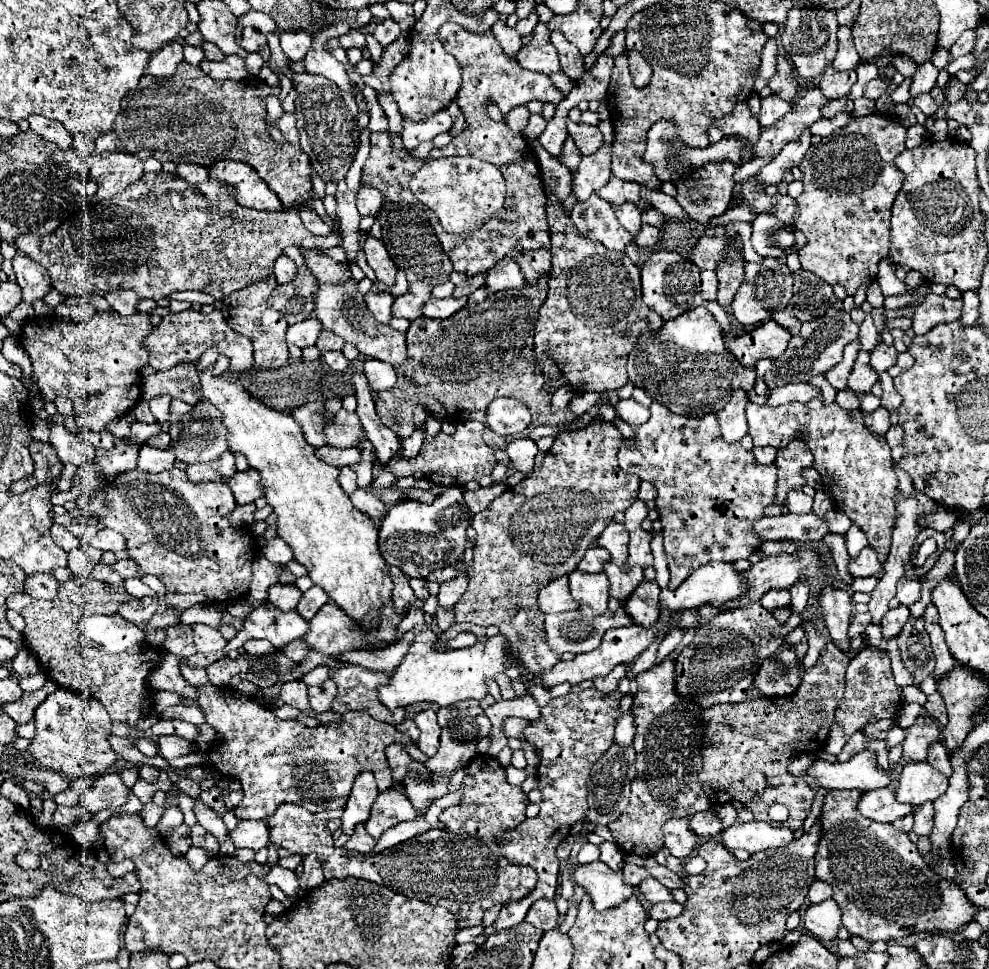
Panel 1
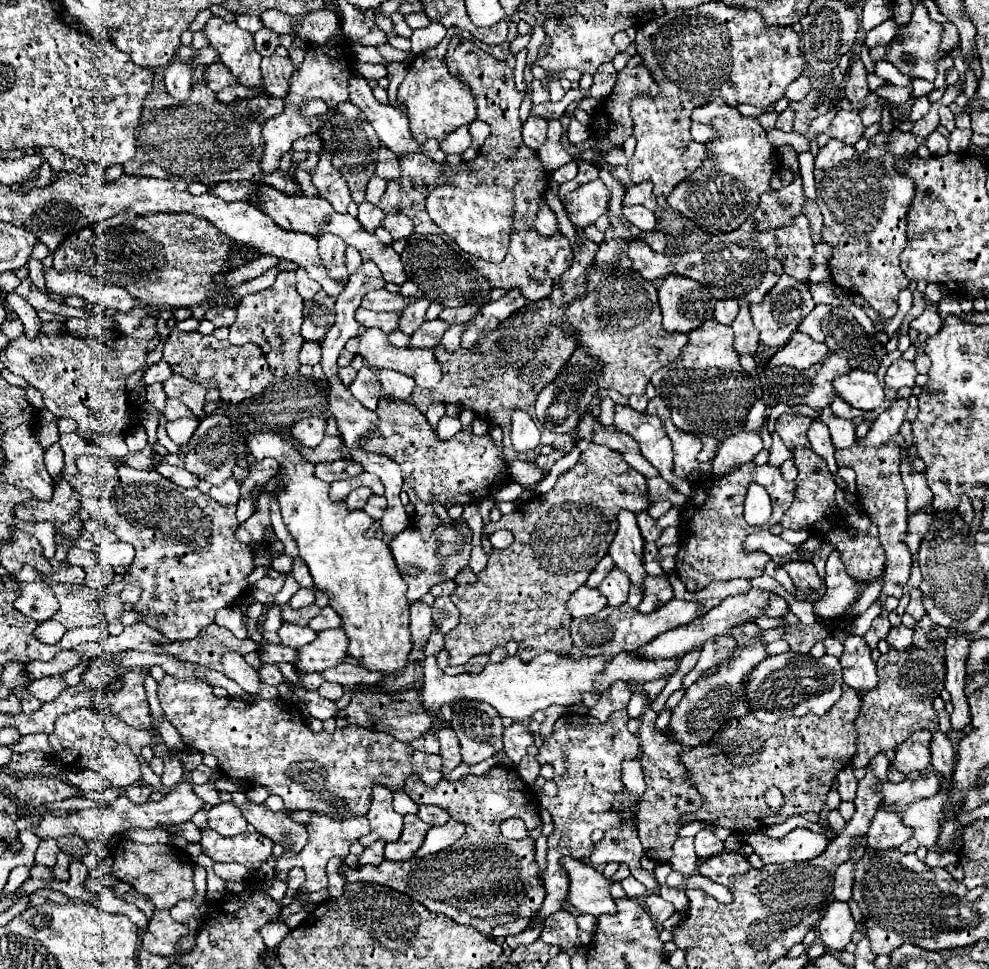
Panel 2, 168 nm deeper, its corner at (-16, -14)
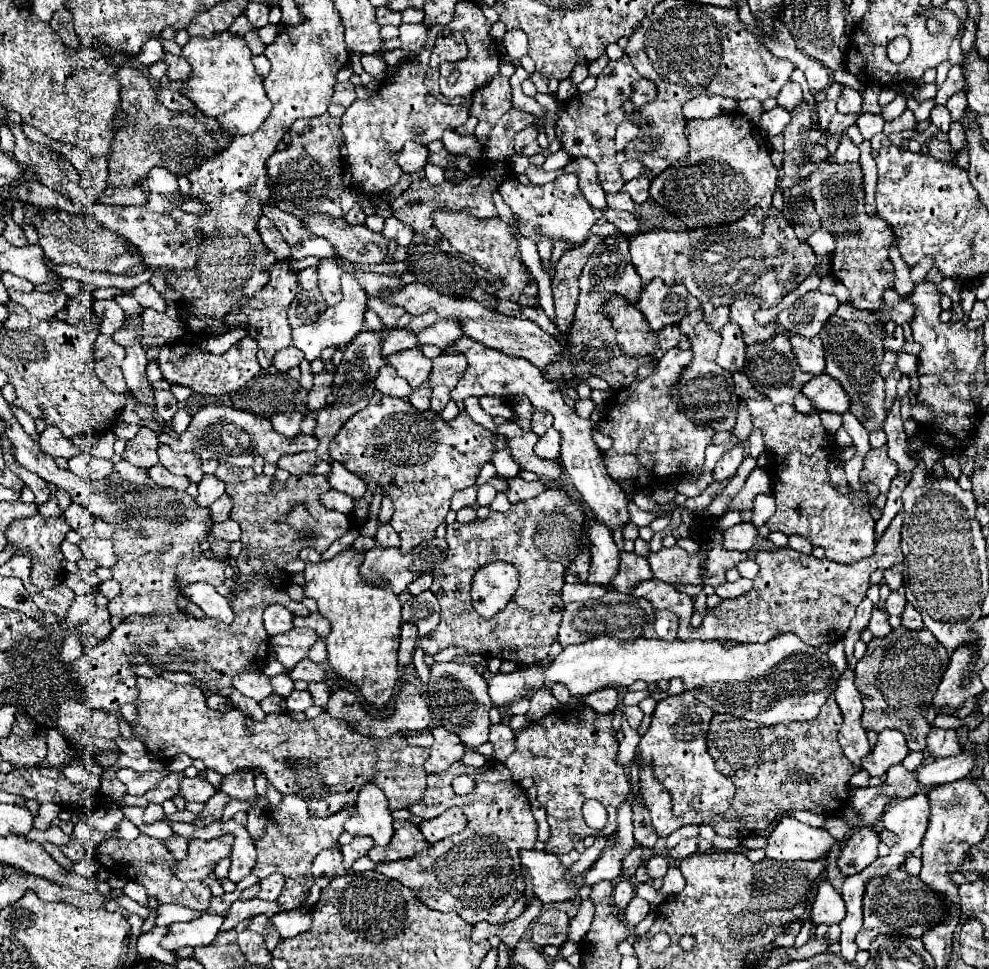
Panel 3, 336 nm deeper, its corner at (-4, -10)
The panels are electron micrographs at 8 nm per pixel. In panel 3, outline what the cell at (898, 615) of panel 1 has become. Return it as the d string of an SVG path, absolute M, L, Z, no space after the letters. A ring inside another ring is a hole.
M878 607L872 611L872 619L870 619L868 627L870 627L874 637L884 637L884 635L888 635L892 631L892 627L888 623L888 615Z

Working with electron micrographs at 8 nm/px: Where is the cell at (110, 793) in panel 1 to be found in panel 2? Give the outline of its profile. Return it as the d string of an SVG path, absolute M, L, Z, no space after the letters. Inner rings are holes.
M136 783L132 787L126 787L126 797L132 801L132 803L146 803L150 793L152 793L152 787L146 785L146 783Z

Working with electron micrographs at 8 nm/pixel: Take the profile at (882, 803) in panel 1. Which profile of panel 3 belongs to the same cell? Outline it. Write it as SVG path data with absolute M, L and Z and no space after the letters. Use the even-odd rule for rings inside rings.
M870 827L856 829L848 837L848 841L842 847L842 853L838 857L840 873L850 877L850 875L856 875L862 869L866 869L878 857L878 843L880 843L880 837L874 829L870 829Z

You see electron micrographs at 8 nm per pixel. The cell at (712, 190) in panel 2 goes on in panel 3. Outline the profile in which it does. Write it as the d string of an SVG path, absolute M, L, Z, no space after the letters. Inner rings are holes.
M716 115L712 119L692 119L686 121L690 151L684 159L672 163L666 171L656 175L650 183L650 195L658 205L676 215L688 229L696 227L716 227L742 219L752 207L768 209L772 203L772 193L776 189L778 169L770 159L770 145L742 115Z

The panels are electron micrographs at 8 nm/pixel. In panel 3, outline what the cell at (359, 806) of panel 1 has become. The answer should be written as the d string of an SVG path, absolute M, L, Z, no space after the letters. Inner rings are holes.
M364 785L358 793L356 815L346 821L346 831L354 837L372 837L376 845L388 845L392 839L392 815L386 795L376 785Z

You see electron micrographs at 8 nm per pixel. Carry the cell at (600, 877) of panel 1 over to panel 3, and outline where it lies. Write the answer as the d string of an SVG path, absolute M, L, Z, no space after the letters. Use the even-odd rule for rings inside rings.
M520 851L520 861L532 877L534 895L544 903L572 901L578 897L578 883L564 881L564 867L558 857L546 851Z

